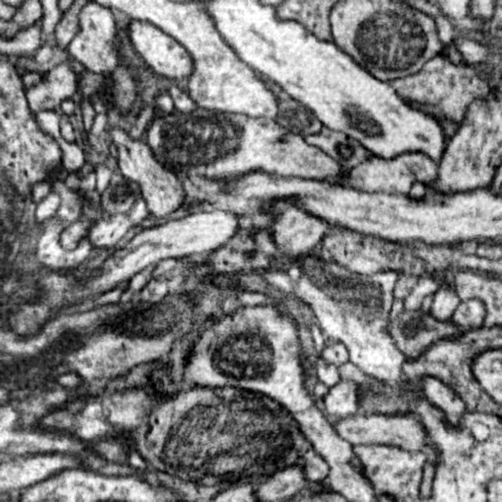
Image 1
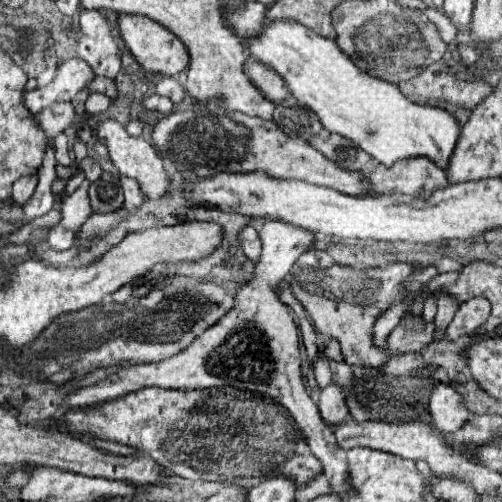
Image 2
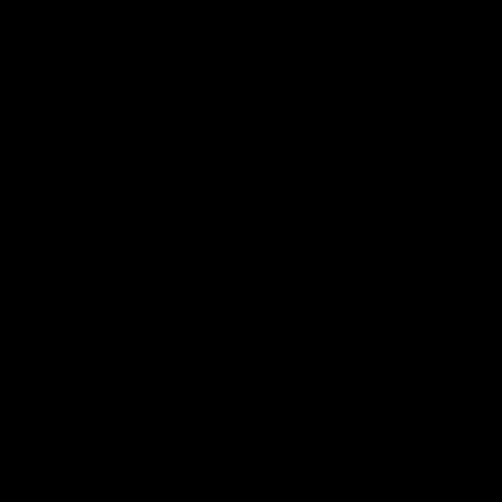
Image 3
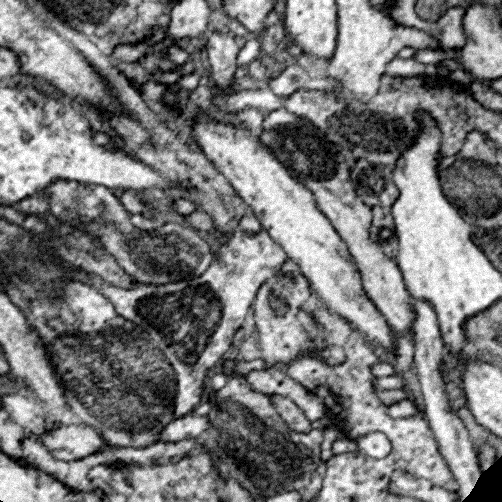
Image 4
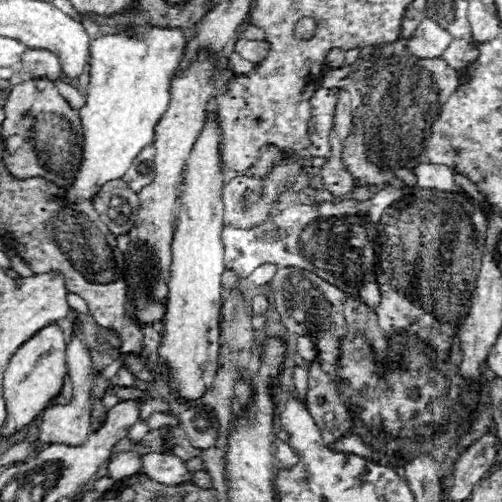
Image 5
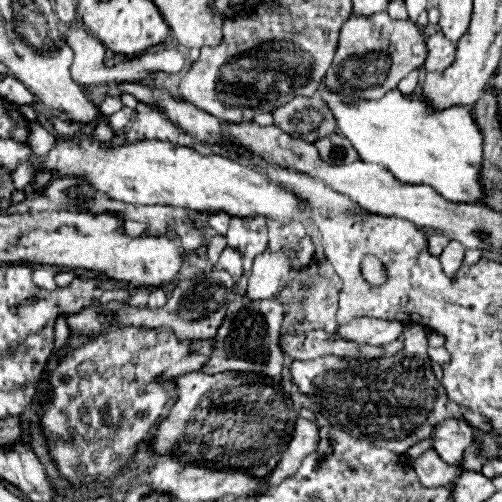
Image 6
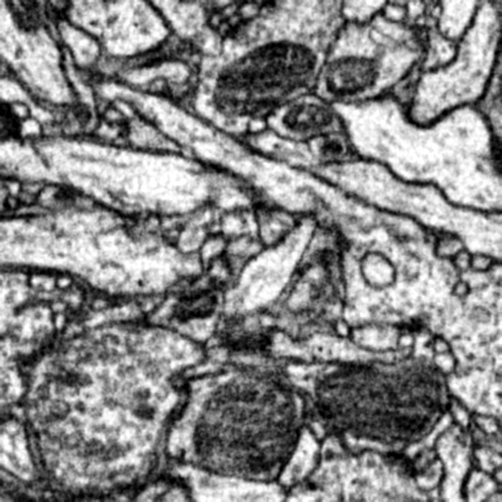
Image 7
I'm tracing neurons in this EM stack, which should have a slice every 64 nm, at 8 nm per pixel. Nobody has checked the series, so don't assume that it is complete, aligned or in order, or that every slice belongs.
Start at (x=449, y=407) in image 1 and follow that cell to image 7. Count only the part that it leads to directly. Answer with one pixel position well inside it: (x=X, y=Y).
(x=455, y=448)

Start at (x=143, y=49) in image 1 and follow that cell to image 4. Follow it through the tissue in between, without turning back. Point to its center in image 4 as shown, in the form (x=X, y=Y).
(x=311, y=19)

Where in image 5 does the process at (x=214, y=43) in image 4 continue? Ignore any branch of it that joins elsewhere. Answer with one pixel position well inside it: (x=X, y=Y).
(x=58, y=474)

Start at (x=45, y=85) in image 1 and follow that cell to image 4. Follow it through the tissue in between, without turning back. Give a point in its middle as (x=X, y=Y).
(x=252, y=10)

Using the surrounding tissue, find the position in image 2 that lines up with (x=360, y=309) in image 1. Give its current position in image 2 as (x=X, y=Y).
(x=357, y=307)

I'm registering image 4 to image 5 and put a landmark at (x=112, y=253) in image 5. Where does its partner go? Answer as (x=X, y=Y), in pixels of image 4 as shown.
(x=345, y=145)

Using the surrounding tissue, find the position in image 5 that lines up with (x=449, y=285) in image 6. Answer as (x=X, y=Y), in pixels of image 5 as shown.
(x=282, y=48)

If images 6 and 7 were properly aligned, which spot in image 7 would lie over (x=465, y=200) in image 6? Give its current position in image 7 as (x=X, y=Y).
(x=469, y=202)

